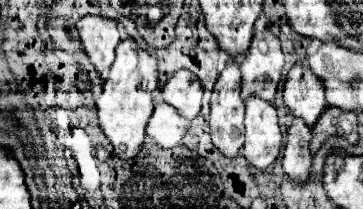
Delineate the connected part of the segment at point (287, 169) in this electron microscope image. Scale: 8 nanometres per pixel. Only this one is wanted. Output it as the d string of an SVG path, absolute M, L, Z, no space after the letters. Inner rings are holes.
M290 115L292 123L286 129L286 145L284 145L284 157L282 167L284 173L290 175L290 179L304 179L310 171L312 155L308 149L310 143L310 129L304 123L304 119Z

